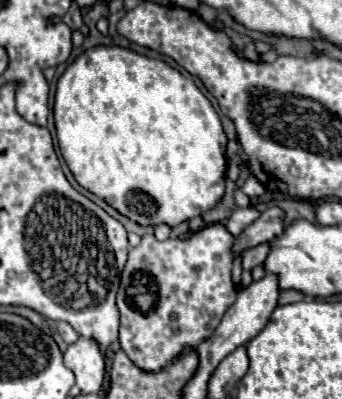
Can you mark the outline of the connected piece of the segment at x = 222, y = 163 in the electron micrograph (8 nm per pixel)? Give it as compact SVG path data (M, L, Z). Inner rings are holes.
M96 46L92 50L86 50L64 70L64 74L58 80L56 98L54 98L54 120L56 120L56 136L58 136L62 156L68 164L70 172L74 174L76 182L82 188L96 194L108 206L116 208L122 216L126 216L128 220L132 220L140 226L156 228L158 224L168 224L170 228L174 228L182 222L188 222L188 220L200 216L202 212L208 212L208 210L216 208L218 202L224 196L224 190L226 190L224 188L224 178L226 178L226 154L224 154L226 152L226 134L224 134L222 122L220 122L214 106L210 104L210 100L198 90L198 86L192 80L188 80L186 76L182 76L178 70L170 68L162 60L146 58L146 56L140 56L132 50L118 48L118 46Z

